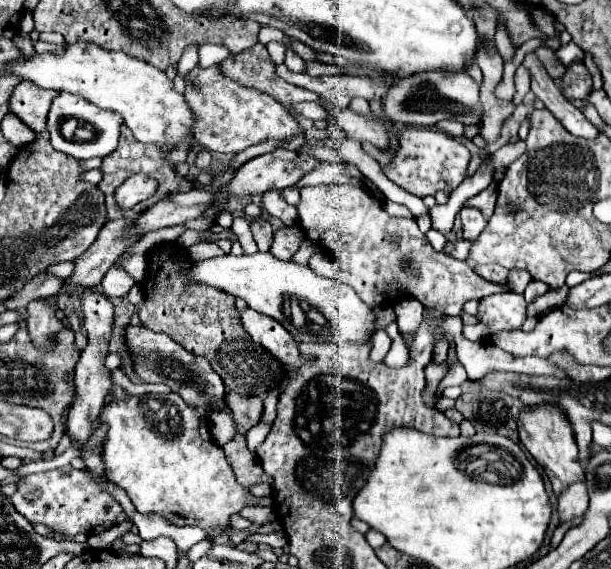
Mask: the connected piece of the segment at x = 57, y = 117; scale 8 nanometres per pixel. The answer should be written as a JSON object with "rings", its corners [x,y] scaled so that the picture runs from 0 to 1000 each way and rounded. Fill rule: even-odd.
{"rings":[[[97,163],[87,181],[83,181],[83,195],[80,195],[80,209],[77,209],[77,230],[83,237],[83,255],[100,265],[110,269],[123,279],[146,279],[146,276],[172,276],[182,265],[188,265],[191,251],[195,251],[195,223],[201,216],[201,206],[195,199],[175,195],[175,192],[162,192],[155,188],[149,178],[119,167],[119,163]],[[110,209],[126,209],[133,227],[123,230],[123,244],[106,244],[100,234],[100,223]]]}

